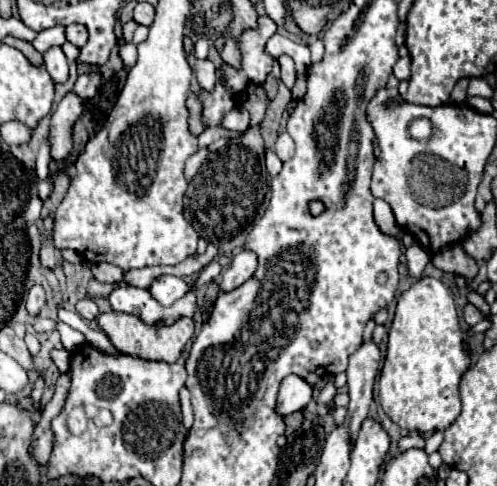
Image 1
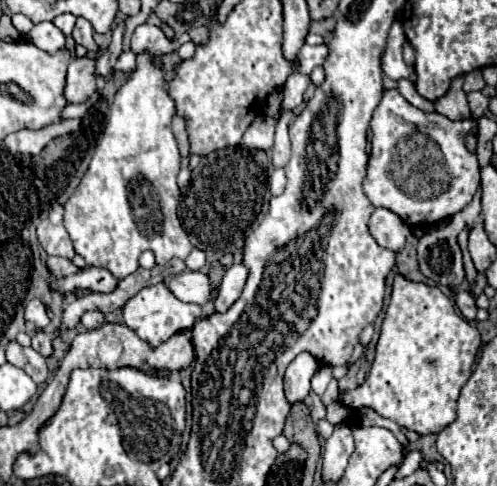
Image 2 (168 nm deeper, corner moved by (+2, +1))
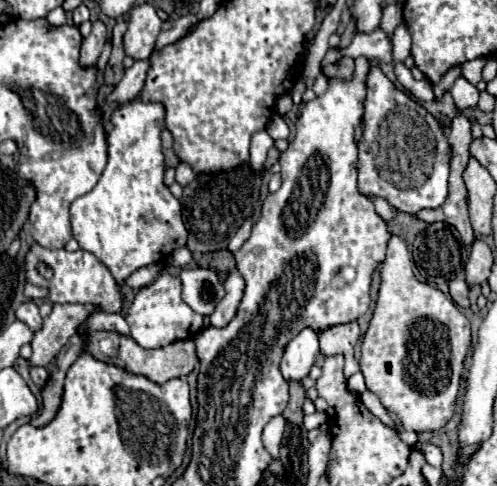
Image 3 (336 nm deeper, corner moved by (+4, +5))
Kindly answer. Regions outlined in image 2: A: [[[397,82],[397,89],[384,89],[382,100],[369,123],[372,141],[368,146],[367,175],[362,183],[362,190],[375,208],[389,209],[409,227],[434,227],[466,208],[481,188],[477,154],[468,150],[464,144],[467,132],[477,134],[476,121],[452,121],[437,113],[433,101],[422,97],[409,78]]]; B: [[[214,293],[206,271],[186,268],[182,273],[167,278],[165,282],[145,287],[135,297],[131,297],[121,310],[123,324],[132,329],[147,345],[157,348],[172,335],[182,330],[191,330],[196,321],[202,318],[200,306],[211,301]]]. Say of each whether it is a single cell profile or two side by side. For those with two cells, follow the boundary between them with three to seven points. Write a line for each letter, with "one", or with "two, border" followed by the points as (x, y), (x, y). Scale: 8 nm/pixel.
A: two, border (398, 88), (397, 90), (410, 103), (426, 112), (435, 112)
B: two, border (165, 282), (164, 284), (179, 300), (195, 303), (199, 306)

